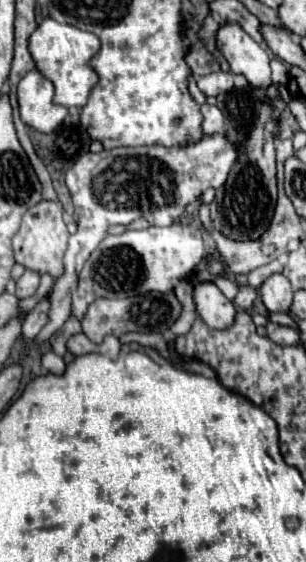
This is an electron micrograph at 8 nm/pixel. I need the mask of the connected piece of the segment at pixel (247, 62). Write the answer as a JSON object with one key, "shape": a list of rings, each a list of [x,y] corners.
{"shape":[[[223,23],[217,31],[217,45],[233,73],[245,75],[251,85],[271,85],[269,55],[243,31],[241,25]]]}

